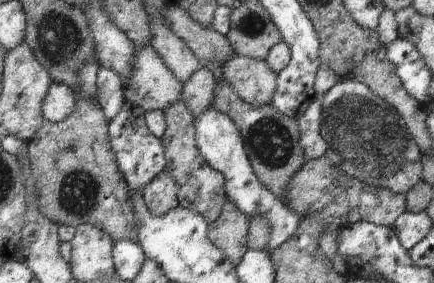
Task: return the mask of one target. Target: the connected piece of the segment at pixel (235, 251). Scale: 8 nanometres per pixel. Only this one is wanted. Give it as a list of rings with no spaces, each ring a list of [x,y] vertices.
[[[227,200],[218,220],[209,223],[208,238],[224,252],[234,266],[240,264],[249,249],[247,243],[249,219],[232,201]]]

